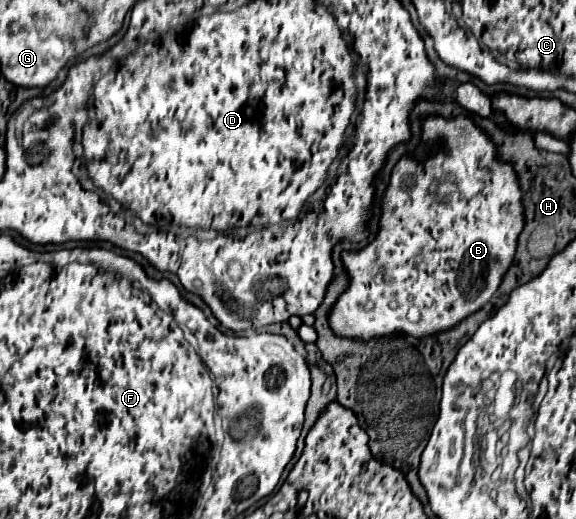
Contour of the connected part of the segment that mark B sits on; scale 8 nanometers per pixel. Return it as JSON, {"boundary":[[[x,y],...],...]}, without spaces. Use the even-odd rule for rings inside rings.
{"boundary":[[[441,115],[423,117],[421,139],[437,143],[439,137],[441,149],[433,157],[403,155],[393,167],[381,203],[377,237],[359,251],[341,253],[349,287],[335,301],[333,309],[329,309],[329,327],[339,337],[371,341],[391,333],[407,333],[415,339],[425,339],[433,333],[453,329],[453,325],[459,325],[465,317],[477,313],[477,309],[483,309],[491,301],[511,267],[517,251],[517,239],[525,227],[525,207],[521,201],[523,193],[513,165],[497,161],[497,145],[493,145],[493,141],[489,141],[489,137],[485,137],[485,133],[481,133],[475,121],[467,115],[449,119]],[[433,195],[447,197],[433,201]]]}

